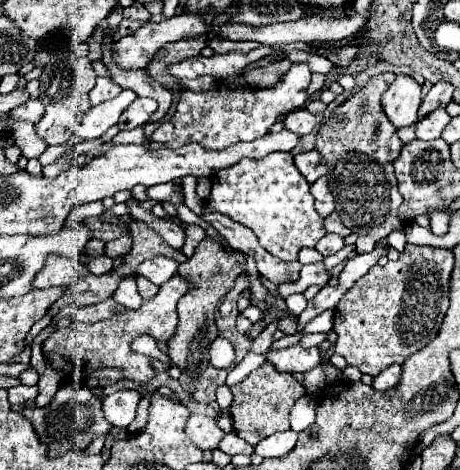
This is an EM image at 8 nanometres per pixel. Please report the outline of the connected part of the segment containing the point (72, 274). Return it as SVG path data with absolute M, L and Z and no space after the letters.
M51 256L43 268L43 272L39 272L35 276L35 288L51 288L51 286L69 286L73 282L79 282L81 278L85 278L85 274L89 274L87 266L63 256Z

